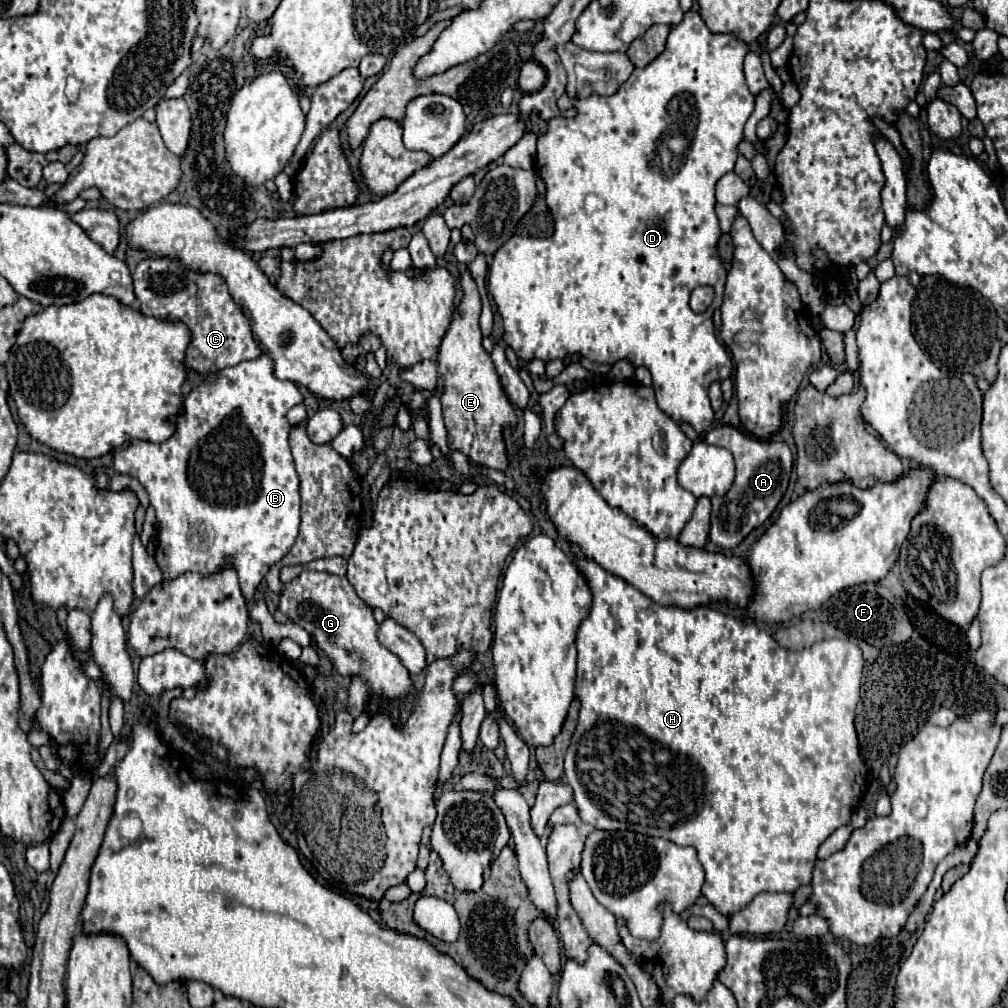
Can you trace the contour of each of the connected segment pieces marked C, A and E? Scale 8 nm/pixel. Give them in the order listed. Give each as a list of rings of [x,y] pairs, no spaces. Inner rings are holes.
[[[147,257],[137,265],[133,283],[143,315],[181,321],[189,327],[191,341],[185,351],[185,367],[189,371],[211,375],[225,367],[237,365],[239,361],[261,355],[261,349],[253,339],[249,319],[233,301],[221,275],[187,269],[181,261],[171,257]]]
[[[721,425],[713,427],[707,435],[705,441],[709,445],[725,447],[733,453],[735,463],[737,463],[737,477],[731,489],[723,497],[713,497],[713,511],[711,511],[711,541],[719,547],[735,547],[739,545],[751,529],[759,527],[777,507],[781,501],[787,483],[789,483],[789,473],[793,465],[793,455],[791,449],[785,443],[777,441],[759,441],[753,439],[733,425]]]
[[[469,271],[461,275],[461,287],[465,295],[457,307],[449,331],[441,341],[439,359],[437,359],[437,377],[439,377],[439,385],[443,387],[441,405],[443,405],[445,427],[449,433],[449,447],[463,451],[479,465],[505,471],[507,459],[505,459],[505,443],[501,433],[505,425],[515,425],[517,417],[501,387],[495,365],[481,345],[483,341],[483,333],[479,327],[481,297],[475,279],[471,277]]]

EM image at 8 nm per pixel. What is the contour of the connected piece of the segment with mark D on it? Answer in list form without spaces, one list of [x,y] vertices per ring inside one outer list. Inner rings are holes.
[[[689,9],[683,17],[683,21],[675,27],[671,27],[667,45],[659,57],[655,57],[647,67],[635,69],[631,77],[619,87],[619,91],[611,97],[587,97],[587,99],[575,99],[571,101],[567,95],[563,95],[557,105],[561,111],[565,109],[575,109],[577,115],[573,119],[567,117],[553,117],[547,125],[547,133],[539,137],[537,141],[537,169],[547,185],[547,207],[551,209],[551,215],[555,219],[555,233],[547,239],[535,239],[533,237],[519,236],[513,237],[499,249],[493,257],[491,269],[489,269],[489,291],[497,303],[497,309],[501,313],[503,325],[505,325],[505,335],[503,341],[517,353],[519,359],[531,361],[533,357],[551,361],[551,359],[563,359],[565,355],[579,353],[591,361],[597,363],[615,363],[619,359],[627,359],[635,367],[643,365],[651,371],[653,377],[653,387],[657,395],[657,405],[659,409],[671,417],[675,423],[689,423],[697,433],[705,433],[711,429],[715,413],[711,409],[707,389],[713,381],[723,381],[731,375],[733,363],[725,347],[717,341],[715,329],[713,329],[713,311],[715,303],[717,307],[721,305],[723,299],[723,287],[725,287],[725,277],[727,271],[719,259],[717,253],[717,239],[721,235],[719,221],[715,215],[715,183],[719,177],[725,173],[733,171],[735,161],[737,161],[737,145],[743,139],[743,125],[749,119],[749,115],[755,109],[755,97],[749,93],[745,75],[743,75],[743,59],[749,53],[749,45],[741,41],[733,33],[711,33],[709,27],[705,25],[703,17],[699,11]],[[661,145],[681,145],[681,151],[677,153],[677,159],[667,153],[661,155]],[[699,285],[709,285],[715,289],[715,301],[705,313],[693,313],[689,307],[689,295],[695,287]]]

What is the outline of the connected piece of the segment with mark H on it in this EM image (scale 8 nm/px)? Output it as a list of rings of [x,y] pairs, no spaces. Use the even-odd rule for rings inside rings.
[[[583,559],[579,563],[579,571],[587,577],[589,581],[589,587],[591,587],[591,593],[593,593],[593,607],[591,607],[591,613],[589,617],[581,623],[579,627],[579,633],[577,633],[577,695],[581,699],[581,711],[579,711],[579,721],[577,721],[577,729],[573,733],[573,739],[571,739],[571,745],[569,745],[569,751],[565,755],[565,779],[567,783],[573,787],[575,791],[575,803],[577,803],[577,809],[579,809],[579,815],[583,819],[583,823],[589,823],[593,825],[595,829],[607,829],[607,831],[617,831],[617,829],[629,829],[629,831],[635,831],[635,833],[641,833],[641,835],[649,835],[649,837],[663,837],[663,839],[669,839],[677,845],[691,845],[697,849],[699,853],[699,863],[703,865],[705,869],[705,883],[703,883],[703,889],[701,889],[701,895],[721,913],[721,915],[727,915],[731,917],[733,913],[745,909],[753,897],[757,893],[763,893],[763,891],[777,891],[777,893],[793,893],[797,887],[801,885],[807,885],[811,881],[811,871],[813,871],[813,863],[815,863],[815,857],[817,857],[817,849],[819,845],[837,829],[837,827],[843,827],[843,825],[849,825],[851,821],[851,815],[853,811],[857,809],[859,801],[861,801],[861,795],[865,791],[865,783],[861,783],[861,771],[865,767],[865,761],[859,753],[859,739],[857,739],[857,731],[855,731],[855,709],[857,709],[857,703],[861,699],[861,671],[863,671],[863,657],[861,657],[861,649],[851,643],[851,641],[843,641],[843,639],[825,639],[821,643],[815,643],[813,647],[809,649],[803,649],[803,651],[789,651],[785,647],[781,647],[767,631],[759,629],[757,625],[753,623],[743,623],[741,619],[733,619],[729,615],[723,615],[721,611],[715,611],[711,607],[695,607],[693,611],[685,611],[685,609],[679,609],[679,607],[661,607],[657,605],[653,599],[649,599],[647,595],[643,595],[641,591],[637,591],[635,587],[631,587],[629,583],[625,583],[623,579],[619,577],[613,577],[609,575],[603,567],[599,567],[595,561],[589,561],[589,559]]]

